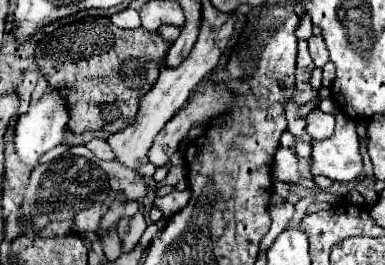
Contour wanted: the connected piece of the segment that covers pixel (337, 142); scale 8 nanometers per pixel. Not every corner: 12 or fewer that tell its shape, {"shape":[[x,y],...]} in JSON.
{"shape":[[336,115],[312,139],[310,173],[354,181],[364,173],[354,119]]}

